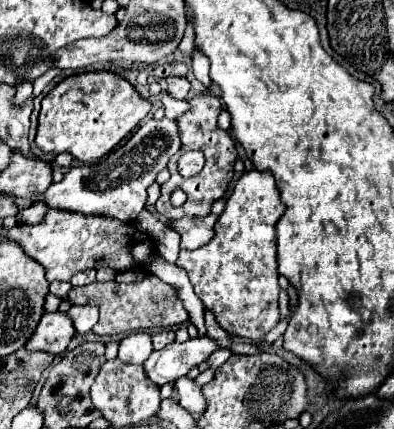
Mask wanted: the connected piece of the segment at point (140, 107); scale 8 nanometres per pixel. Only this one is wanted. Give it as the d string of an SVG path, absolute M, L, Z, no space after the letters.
M84 72L64 78L42 100L36 146L46 154L72 154L82 164L108 154L126 138L150 112L150 102L142 100L130 82L112 72Z

